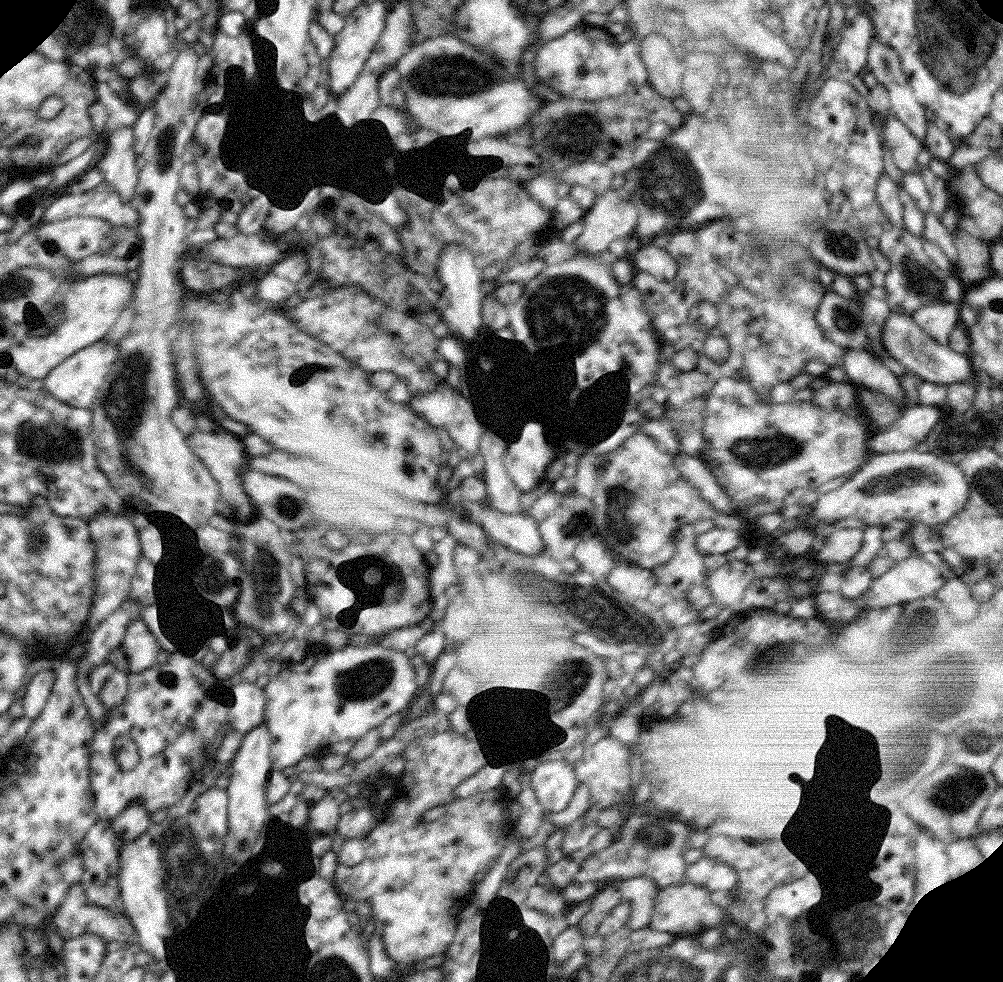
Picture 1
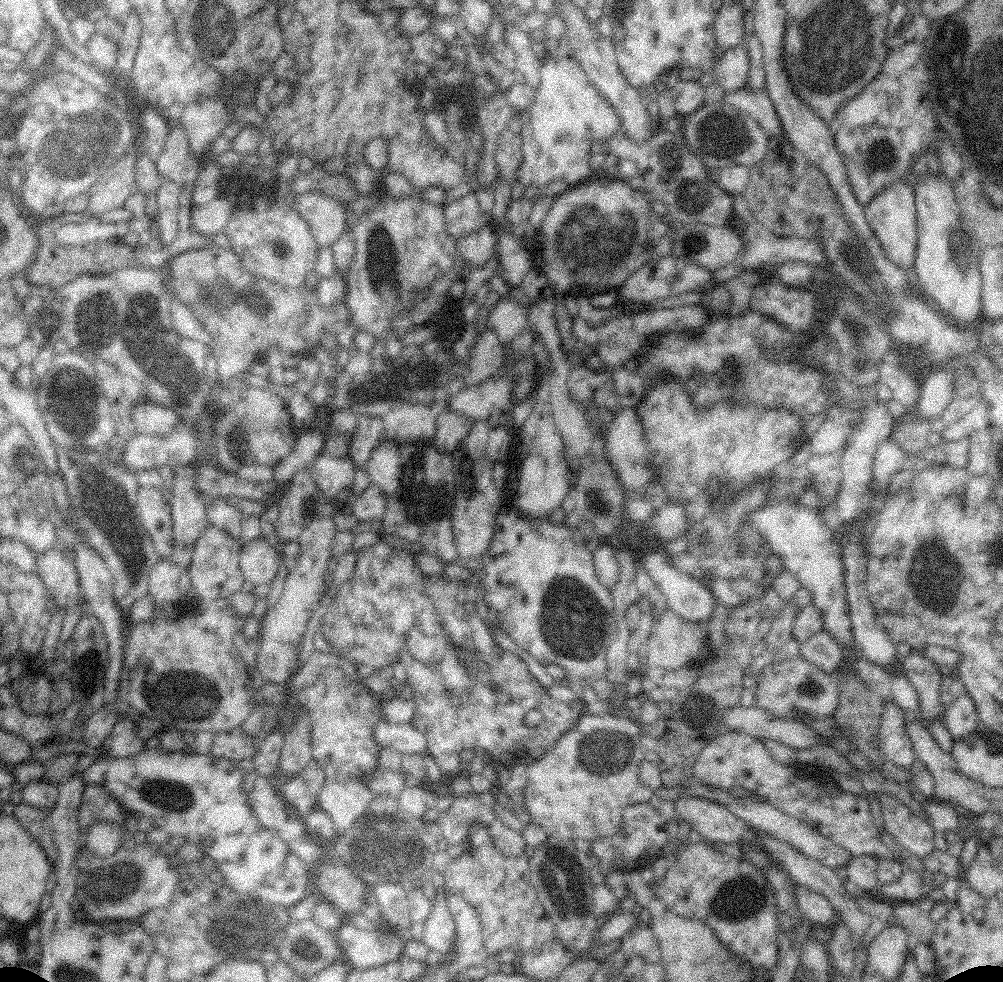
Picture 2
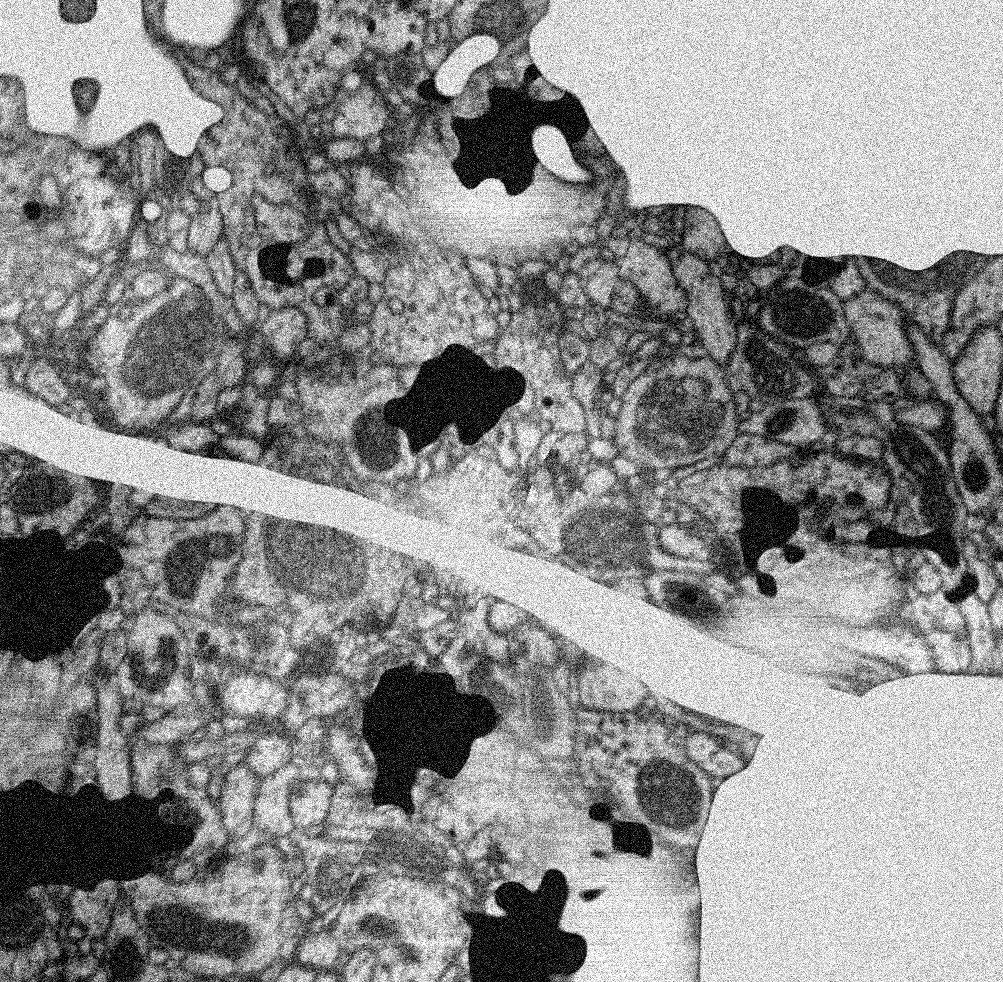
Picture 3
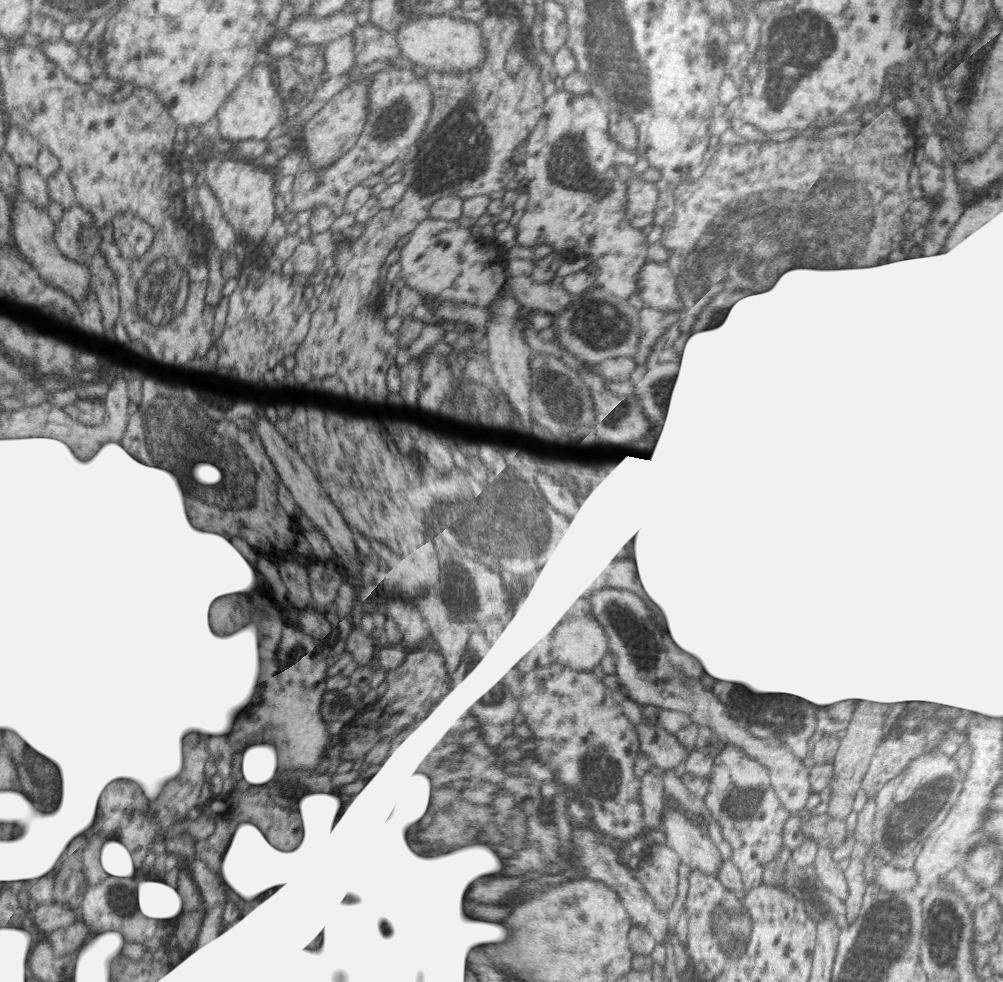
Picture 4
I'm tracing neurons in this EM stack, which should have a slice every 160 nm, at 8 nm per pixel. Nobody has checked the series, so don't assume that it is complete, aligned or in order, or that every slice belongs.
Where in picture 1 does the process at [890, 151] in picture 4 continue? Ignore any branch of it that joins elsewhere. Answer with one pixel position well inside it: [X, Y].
[40, 562]

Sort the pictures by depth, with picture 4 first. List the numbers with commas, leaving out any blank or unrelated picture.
4, 3, 2, 1

